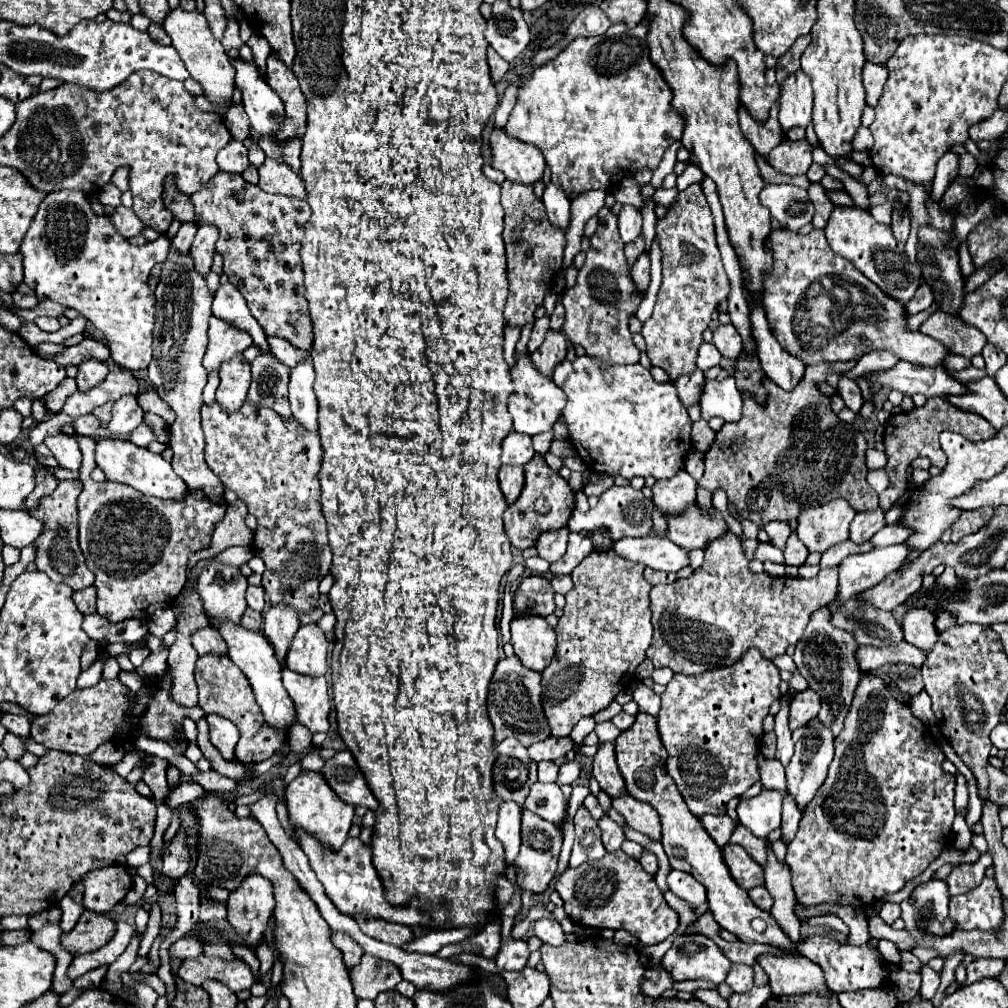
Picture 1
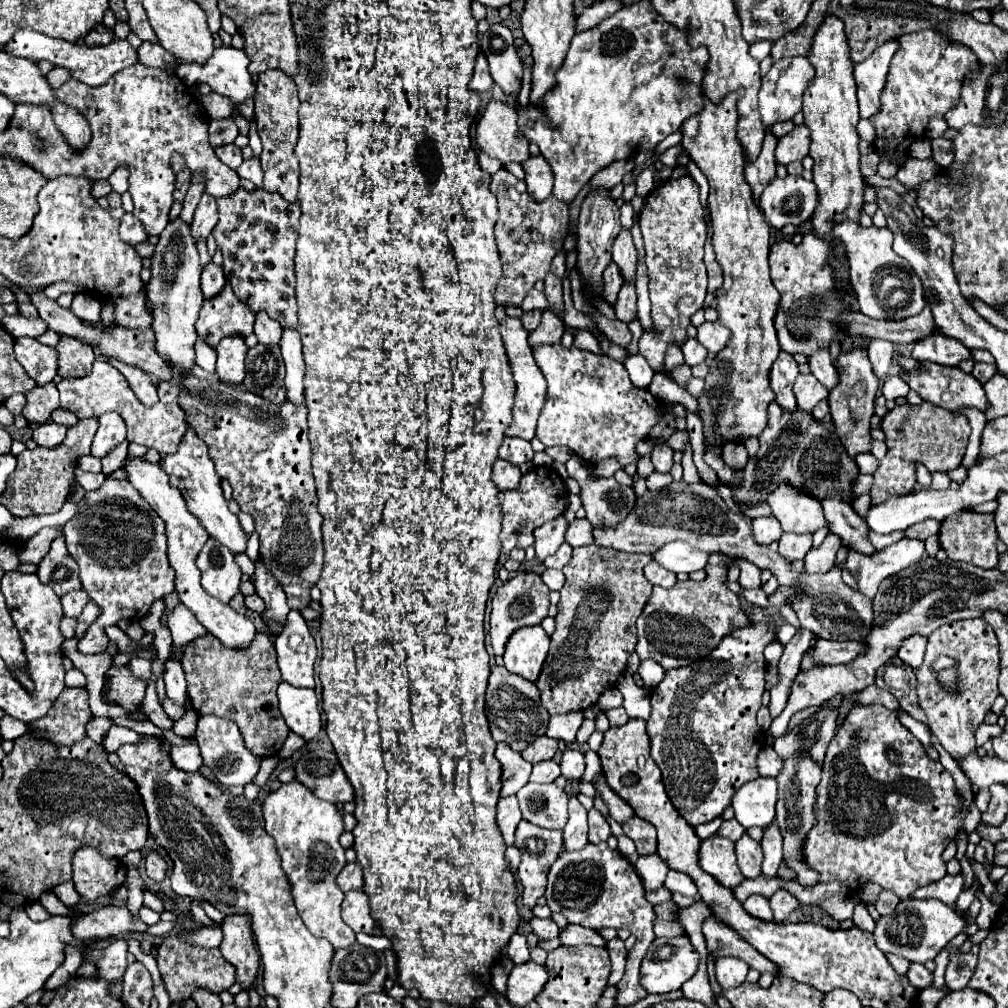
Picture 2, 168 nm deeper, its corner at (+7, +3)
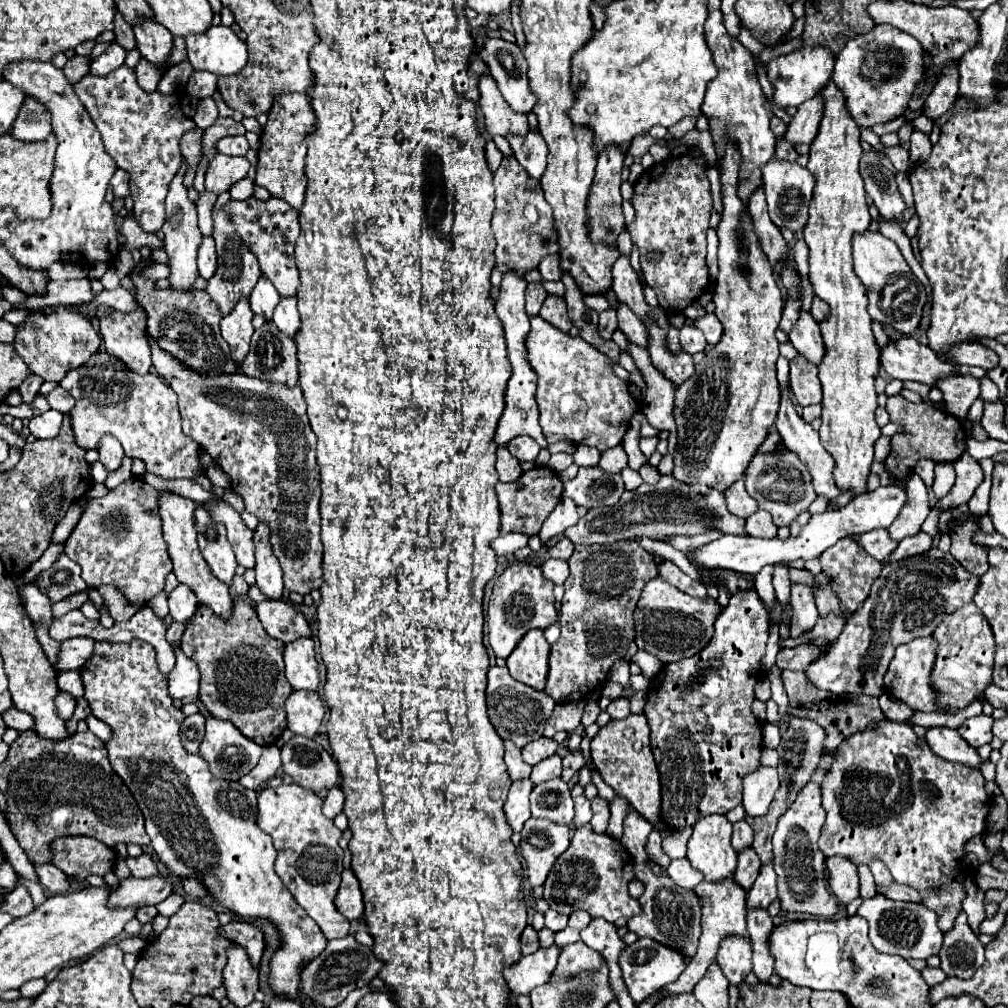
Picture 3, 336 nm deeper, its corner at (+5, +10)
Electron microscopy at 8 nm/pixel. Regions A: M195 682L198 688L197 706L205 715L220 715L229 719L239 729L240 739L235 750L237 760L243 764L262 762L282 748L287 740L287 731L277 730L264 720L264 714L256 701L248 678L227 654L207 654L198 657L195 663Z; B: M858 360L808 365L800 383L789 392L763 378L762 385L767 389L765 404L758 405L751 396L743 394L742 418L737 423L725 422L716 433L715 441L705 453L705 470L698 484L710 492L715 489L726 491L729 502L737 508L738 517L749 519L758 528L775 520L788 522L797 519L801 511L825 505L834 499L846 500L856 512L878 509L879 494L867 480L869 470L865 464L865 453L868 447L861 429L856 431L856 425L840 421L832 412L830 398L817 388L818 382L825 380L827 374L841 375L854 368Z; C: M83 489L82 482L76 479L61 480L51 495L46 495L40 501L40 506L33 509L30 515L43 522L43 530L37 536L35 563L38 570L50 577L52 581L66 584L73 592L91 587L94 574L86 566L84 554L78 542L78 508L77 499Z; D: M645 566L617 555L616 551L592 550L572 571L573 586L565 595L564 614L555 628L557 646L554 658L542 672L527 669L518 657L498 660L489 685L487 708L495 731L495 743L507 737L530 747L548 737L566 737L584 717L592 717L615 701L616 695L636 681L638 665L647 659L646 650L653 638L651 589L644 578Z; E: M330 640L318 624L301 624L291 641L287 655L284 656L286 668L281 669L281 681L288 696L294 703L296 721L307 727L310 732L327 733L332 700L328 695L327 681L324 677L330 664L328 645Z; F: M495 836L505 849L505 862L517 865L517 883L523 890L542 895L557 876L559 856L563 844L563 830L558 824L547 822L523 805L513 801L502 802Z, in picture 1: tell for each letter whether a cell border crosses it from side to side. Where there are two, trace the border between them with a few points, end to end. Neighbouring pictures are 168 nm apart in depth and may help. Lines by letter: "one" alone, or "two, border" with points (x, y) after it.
A: one
B: one
C: one
D: two, border (541, 672), (540, 702), (546, 715), (551, 735)
E: two, border (286, 668), (302, 674), (323, 676)
F: two, border (523, 808), (520, 818), (520, 845), (515, 861)

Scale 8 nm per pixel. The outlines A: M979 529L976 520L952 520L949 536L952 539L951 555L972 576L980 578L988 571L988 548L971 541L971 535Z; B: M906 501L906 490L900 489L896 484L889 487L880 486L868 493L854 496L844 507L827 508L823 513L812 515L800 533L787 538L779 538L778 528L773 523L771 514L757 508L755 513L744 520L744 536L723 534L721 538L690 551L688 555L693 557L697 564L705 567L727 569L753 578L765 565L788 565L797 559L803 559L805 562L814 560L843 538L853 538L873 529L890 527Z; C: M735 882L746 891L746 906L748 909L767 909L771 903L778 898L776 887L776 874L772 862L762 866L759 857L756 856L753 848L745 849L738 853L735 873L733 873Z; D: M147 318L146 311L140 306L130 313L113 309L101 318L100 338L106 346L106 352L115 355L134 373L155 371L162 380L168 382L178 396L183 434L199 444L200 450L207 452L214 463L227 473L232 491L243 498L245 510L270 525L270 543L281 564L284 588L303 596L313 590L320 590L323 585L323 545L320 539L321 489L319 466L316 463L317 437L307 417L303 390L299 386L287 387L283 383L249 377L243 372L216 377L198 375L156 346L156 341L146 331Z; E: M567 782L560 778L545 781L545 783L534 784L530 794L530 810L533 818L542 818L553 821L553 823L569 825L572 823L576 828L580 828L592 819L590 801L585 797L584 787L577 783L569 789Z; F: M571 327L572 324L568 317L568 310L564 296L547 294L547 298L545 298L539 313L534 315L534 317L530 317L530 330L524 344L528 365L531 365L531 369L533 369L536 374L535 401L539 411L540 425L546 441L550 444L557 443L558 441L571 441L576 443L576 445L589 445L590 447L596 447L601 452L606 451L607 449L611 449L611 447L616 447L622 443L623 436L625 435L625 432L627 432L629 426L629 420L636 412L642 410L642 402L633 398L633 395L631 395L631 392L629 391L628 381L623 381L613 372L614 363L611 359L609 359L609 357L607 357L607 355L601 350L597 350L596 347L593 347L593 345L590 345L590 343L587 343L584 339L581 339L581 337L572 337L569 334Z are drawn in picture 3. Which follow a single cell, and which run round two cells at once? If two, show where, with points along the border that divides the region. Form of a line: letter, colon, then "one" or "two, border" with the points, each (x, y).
A: one
B: two, border (745, 535), (762, 538), (777, 536)
C: two, border (762, 866), (754, 883), (746, 891)
D: two, border (149, 337), (147, 339), (153, 370)
E: two, border (571, 791), (570, 794), (573, 802), (572, 822)
F: two, border (537, 314), (560, 330), (568, 333)

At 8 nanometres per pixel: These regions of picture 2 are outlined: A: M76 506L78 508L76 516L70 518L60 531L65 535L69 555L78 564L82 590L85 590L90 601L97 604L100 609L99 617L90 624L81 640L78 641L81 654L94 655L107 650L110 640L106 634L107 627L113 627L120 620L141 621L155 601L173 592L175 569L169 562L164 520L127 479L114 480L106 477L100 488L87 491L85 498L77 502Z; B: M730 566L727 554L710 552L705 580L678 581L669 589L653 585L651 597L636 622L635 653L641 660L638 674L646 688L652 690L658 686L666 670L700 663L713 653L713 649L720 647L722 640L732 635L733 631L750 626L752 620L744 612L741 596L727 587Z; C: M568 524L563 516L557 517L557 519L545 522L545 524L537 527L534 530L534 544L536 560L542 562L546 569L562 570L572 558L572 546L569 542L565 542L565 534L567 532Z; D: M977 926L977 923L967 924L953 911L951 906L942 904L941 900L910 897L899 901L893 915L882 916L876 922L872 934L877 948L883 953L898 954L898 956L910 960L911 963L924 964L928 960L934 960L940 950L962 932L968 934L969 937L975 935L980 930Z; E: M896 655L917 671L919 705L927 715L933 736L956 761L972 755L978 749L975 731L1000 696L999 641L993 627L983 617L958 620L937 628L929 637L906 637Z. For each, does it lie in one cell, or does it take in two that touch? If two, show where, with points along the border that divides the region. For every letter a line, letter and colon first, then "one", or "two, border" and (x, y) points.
A: one
B: two, border (641, 661), (652, 658), (665, 671)
C: two, border (563, 540), (556, 551), (542, 562)
D: one
E: two, border (928, 637), (923, 653), (923, 661), (918, 669)

